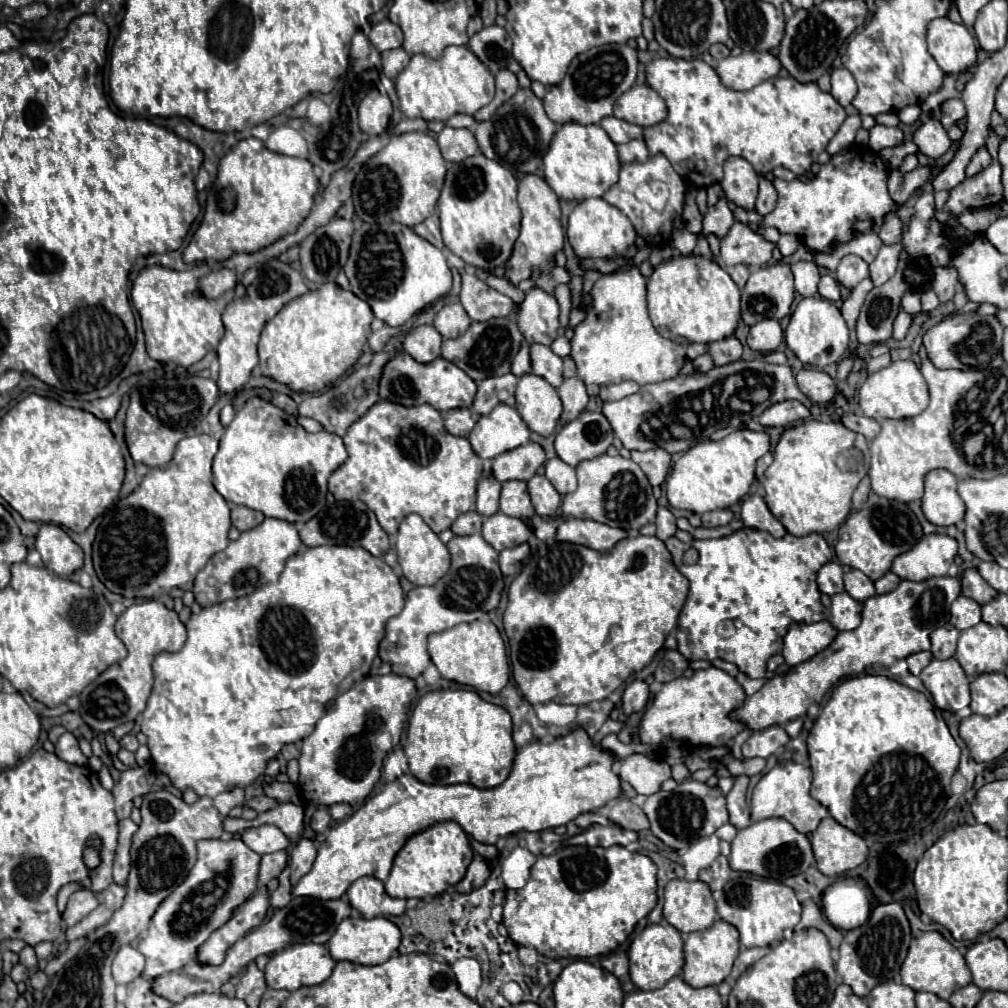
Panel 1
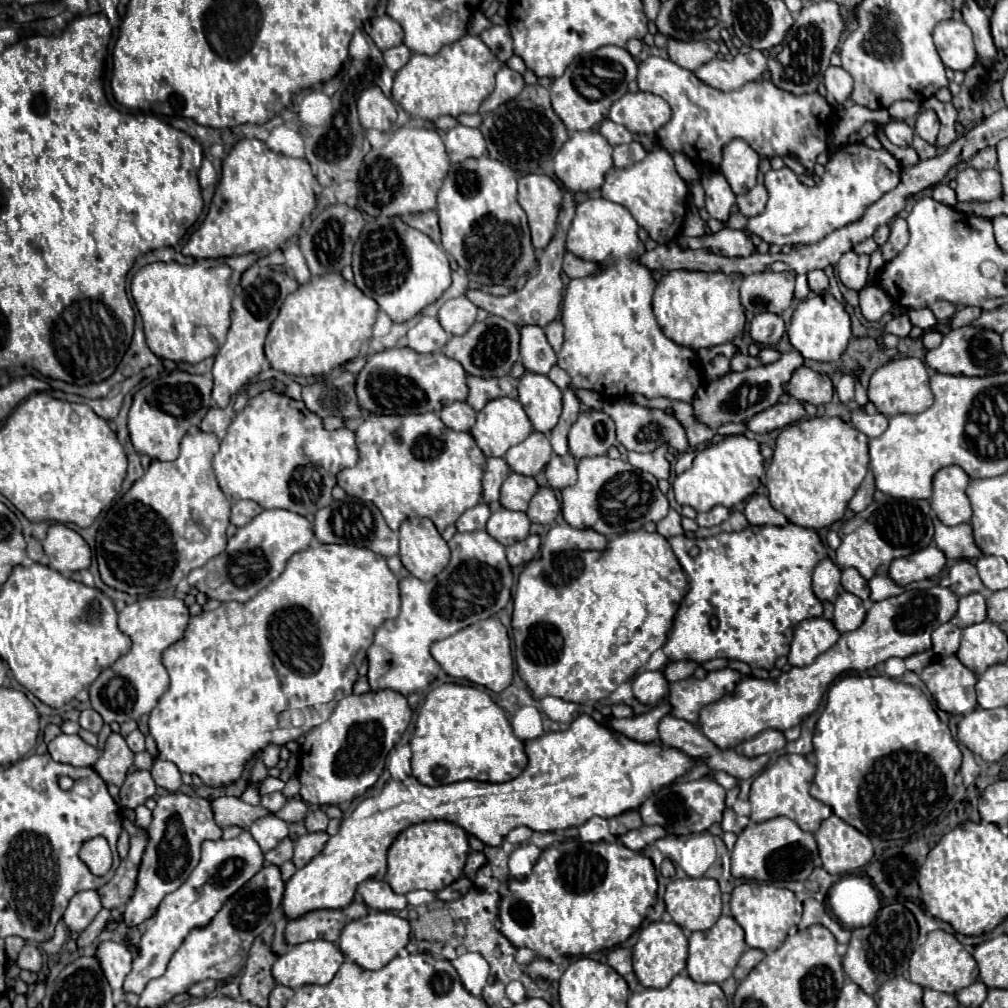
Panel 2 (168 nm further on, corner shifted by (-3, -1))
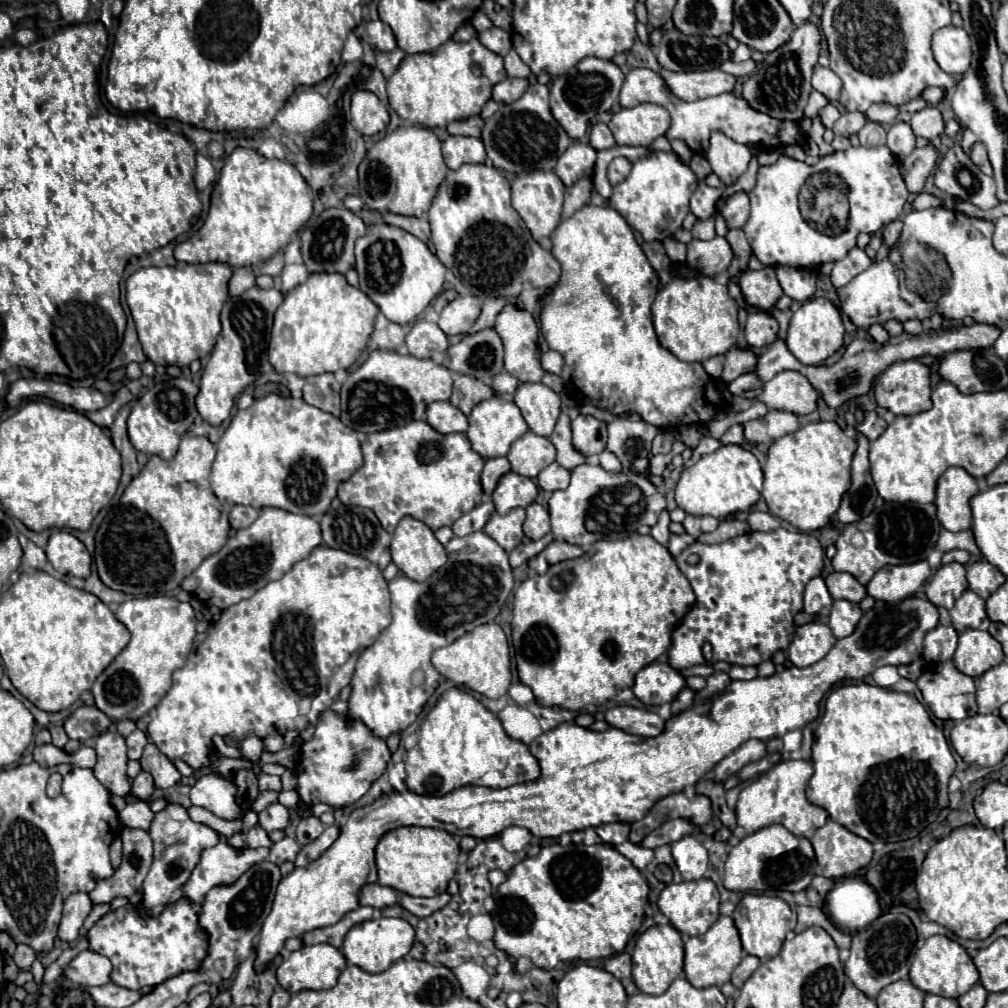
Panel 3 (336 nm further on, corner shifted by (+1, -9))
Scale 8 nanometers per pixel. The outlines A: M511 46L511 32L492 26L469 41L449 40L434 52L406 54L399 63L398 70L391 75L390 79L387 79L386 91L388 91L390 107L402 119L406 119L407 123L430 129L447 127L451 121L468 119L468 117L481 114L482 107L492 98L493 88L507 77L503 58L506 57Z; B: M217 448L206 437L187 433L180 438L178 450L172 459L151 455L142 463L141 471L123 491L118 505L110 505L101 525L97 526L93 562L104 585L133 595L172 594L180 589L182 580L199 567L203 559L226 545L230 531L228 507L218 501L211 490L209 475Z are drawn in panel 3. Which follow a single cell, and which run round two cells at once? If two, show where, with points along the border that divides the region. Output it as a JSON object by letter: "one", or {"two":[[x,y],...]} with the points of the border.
{"A":{"two":[[477,35],[477,38],[485,46],[503,57]]},"B":"one"}

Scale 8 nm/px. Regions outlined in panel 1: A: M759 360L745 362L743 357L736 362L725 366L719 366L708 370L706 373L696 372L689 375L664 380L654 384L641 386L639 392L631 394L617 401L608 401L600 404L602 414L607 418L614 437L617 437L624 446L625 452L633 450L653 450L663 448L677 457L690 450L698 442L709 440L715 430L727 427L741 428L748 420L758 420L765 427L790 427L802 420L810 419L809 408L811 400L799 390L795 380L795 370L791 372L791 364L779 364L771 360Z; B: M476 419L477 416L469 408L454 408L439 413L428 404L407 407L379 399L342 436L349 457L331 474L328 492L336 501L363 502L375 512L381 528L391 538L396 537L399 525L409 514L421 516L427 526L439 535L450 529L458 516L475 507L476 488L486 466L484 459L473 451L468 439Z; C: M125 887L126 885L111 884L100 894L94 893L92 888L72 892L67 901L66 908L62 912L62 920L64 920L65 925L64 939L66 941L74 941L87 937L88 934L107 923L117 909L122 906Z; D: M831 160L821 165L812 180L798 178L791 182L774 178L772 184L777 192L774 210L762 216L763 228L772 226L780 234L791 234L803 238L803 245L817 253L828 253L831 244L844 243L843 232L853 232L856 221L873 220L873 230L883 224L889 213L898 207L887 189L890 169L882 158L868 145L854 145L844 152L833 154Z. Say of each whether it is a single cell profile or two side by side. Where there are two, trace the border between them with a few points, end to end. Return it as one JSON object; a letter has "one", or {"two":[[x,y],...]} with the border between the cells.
{"A":{"two":[[808,409],[797,399],[785,399],[771,405],[757,419]]},"B":{"two":[[442,413],[444,427],[450,433],[467,437]]},"C":{"two":[[97,894],[98,904],[79,921],[65,927]]},"D":"one"}

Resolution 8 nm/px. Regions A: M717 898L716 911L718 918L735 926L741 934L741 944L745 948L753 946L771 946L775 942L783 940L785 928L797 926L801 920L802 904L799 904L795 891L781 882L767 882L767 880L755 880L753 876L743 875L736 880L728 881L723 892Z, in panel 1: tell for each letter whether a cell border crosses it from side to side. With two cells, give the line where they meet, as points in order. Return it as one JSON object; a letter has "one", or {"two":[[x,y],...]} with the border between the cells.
{"A":"one"}

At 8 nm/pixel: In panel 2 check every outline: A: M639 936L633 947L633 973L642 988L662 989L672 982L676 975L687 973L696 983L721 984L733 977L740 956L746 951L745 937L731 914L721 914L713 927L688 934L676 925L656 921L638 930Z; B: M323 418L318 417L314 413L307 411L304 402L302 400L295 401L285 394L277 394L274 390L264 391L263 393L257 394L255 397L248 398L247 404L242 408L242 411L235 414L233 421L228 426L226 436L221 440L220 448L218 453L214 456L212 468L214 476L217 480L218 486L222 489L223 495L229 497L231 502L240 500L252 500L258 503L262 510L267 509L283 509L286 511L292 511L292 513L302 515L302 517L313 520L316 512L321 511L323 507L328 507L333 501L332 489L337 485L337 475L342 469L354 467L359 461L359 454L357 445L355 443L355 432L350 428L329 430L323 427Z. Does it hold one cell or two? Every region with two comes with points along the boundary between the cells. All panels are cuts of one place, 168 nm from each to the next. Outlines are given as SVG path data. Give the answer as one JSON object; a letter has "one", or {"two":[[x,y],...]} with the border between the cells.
{"A":{"two":[[688,934],[686,936],[688,946],[685,971]]},"B":"one"}

